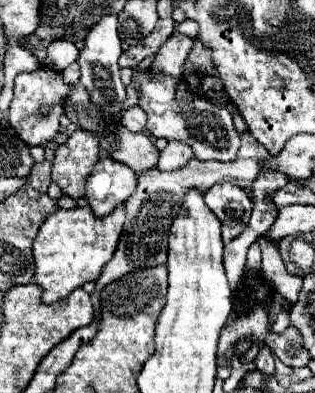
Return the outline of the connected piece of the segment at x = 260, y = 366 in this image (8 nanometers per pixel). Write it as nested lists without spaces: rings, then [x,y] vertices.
[[[264,346],[260,352],[258,352],[258,358],[254,360],[256,368],[265,374],[266,376],[272,376],[276,370],[274,370],[274,356],[272,352],[268,350],[268,346]]]

